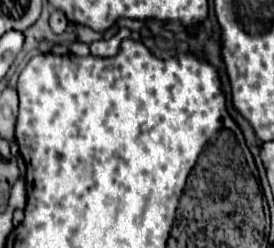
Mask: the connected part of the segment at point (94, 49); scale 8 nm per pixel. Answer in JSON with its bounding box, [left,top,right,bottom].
[91,28,129,58]

